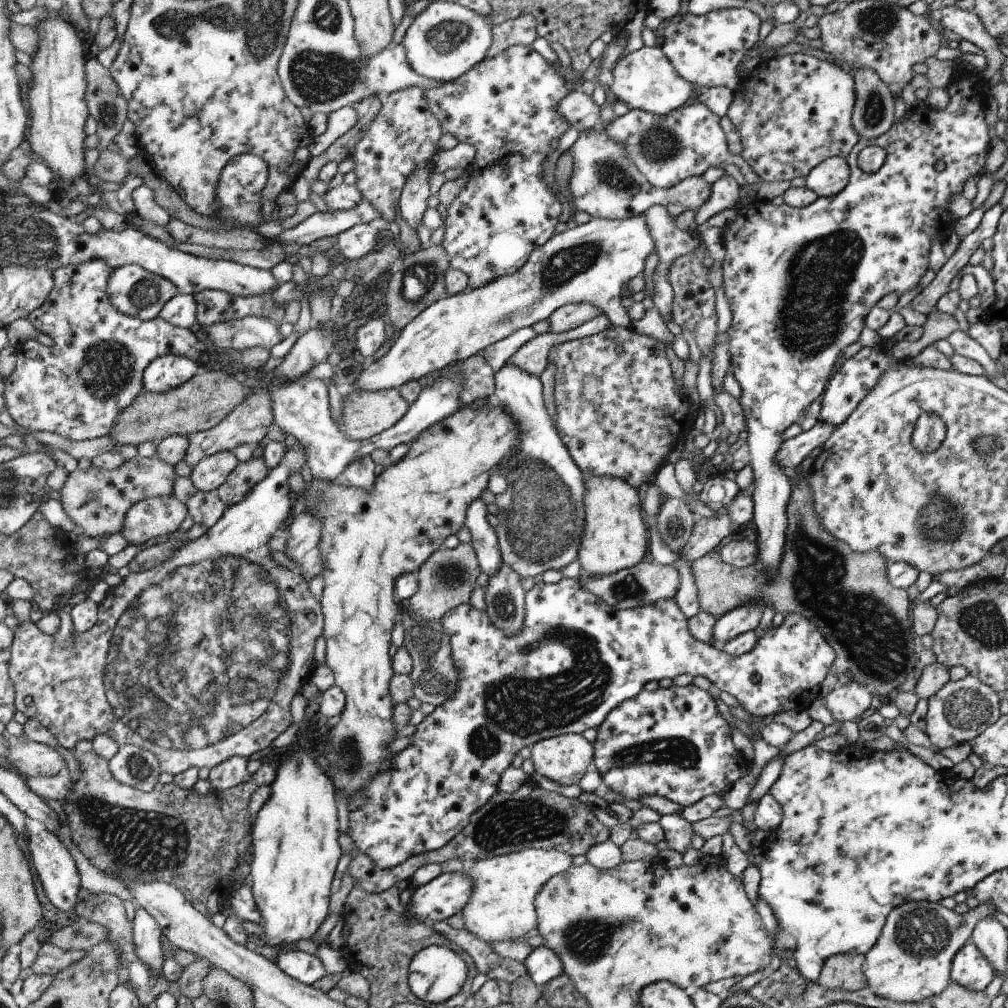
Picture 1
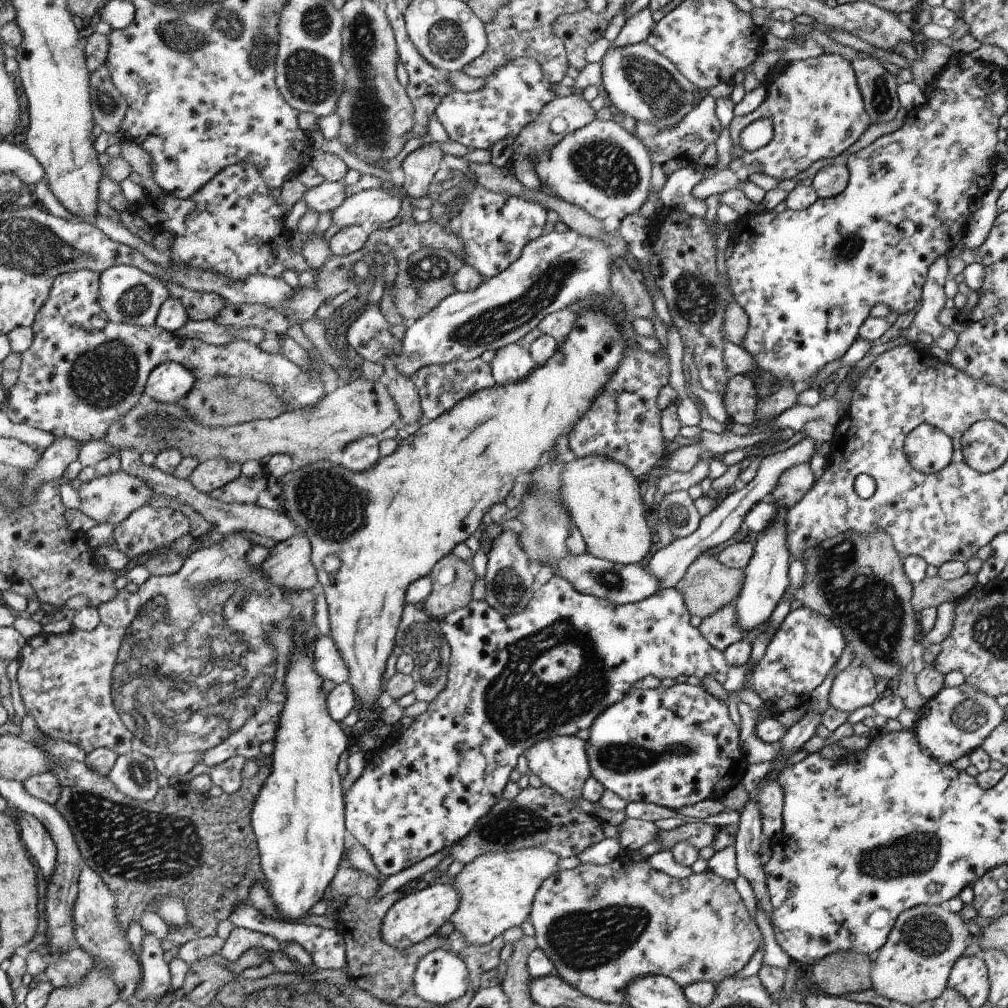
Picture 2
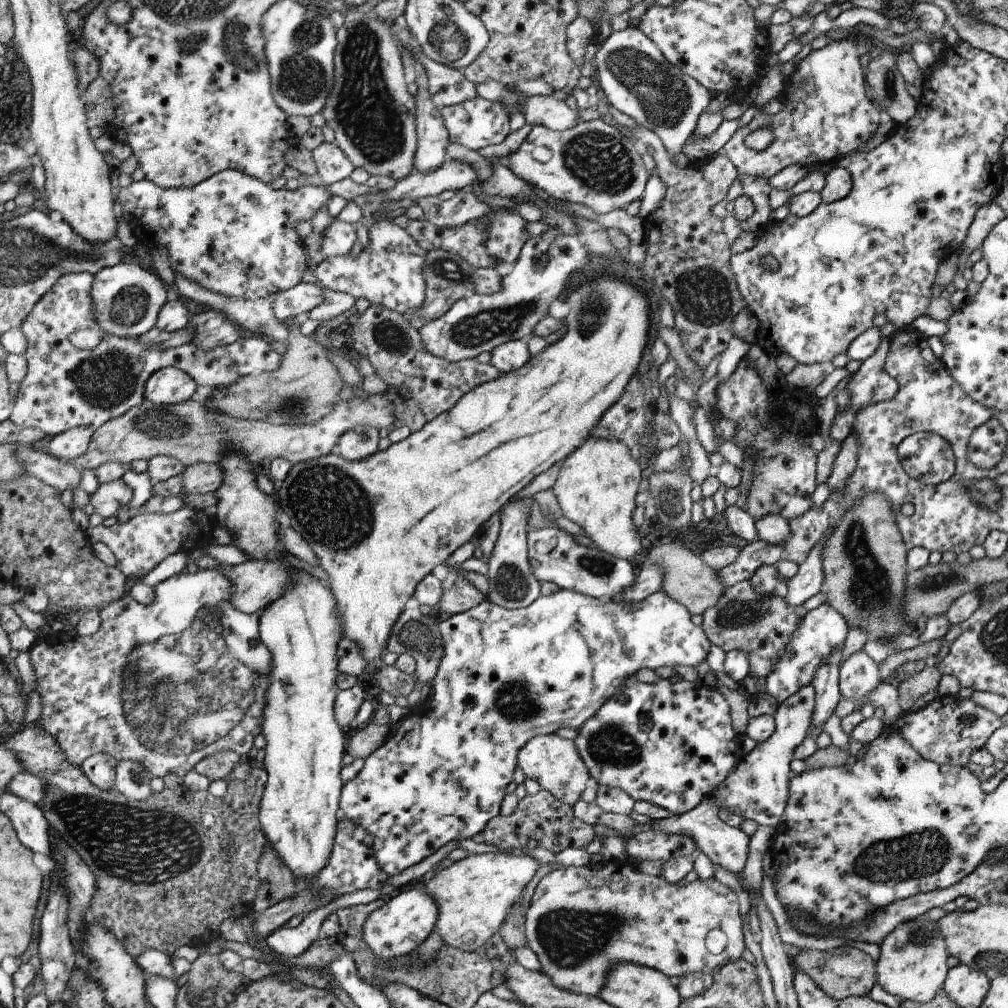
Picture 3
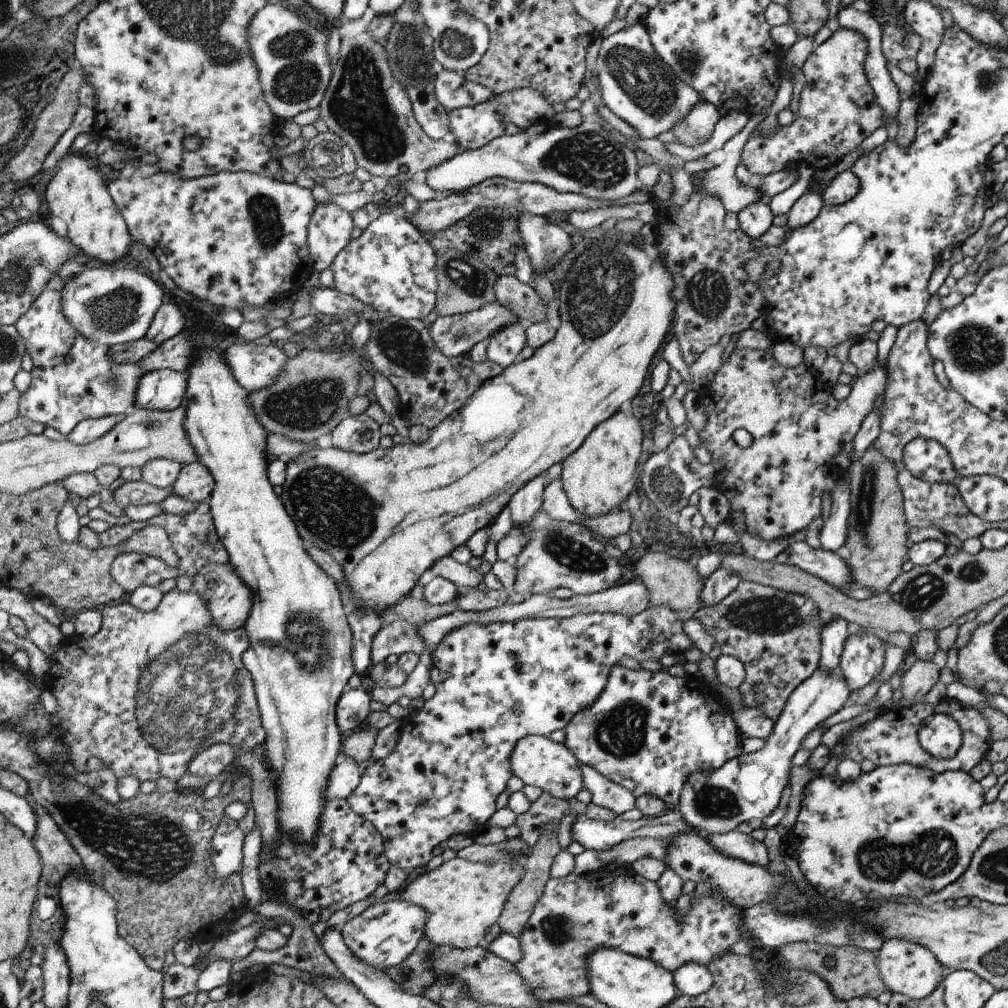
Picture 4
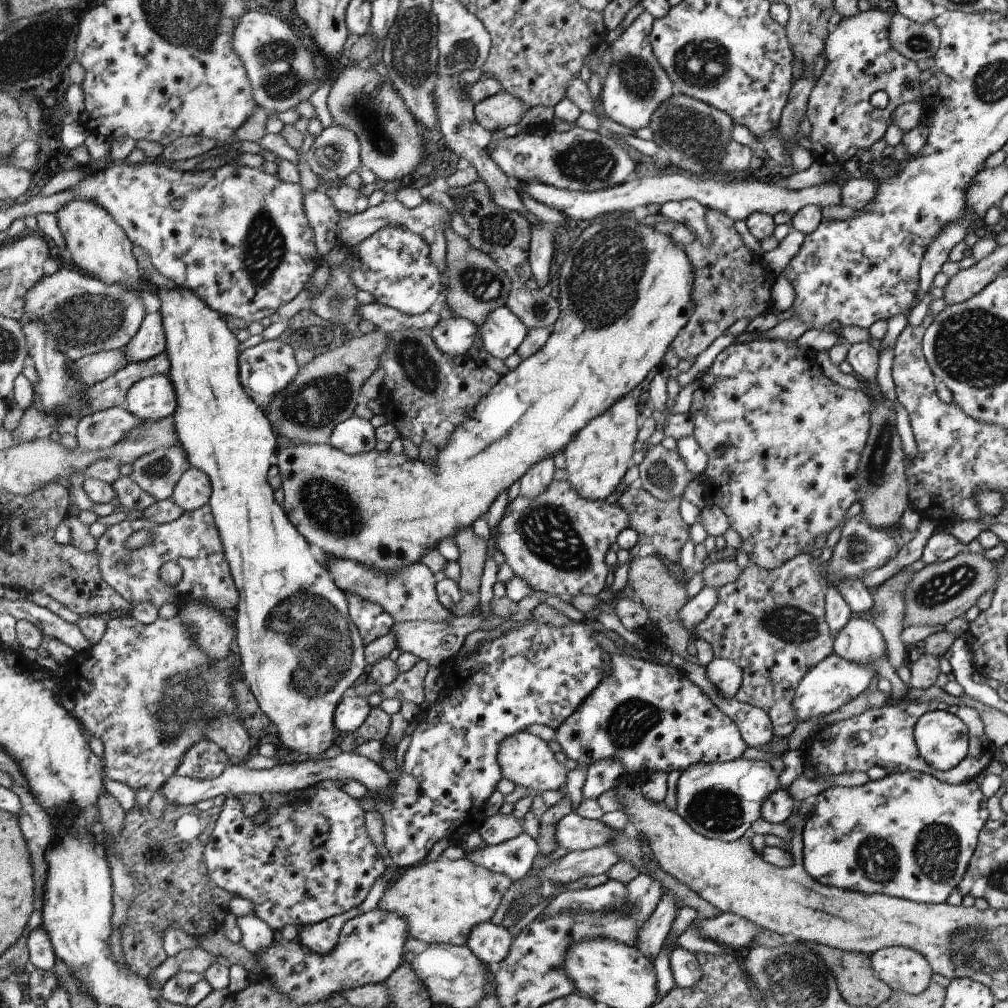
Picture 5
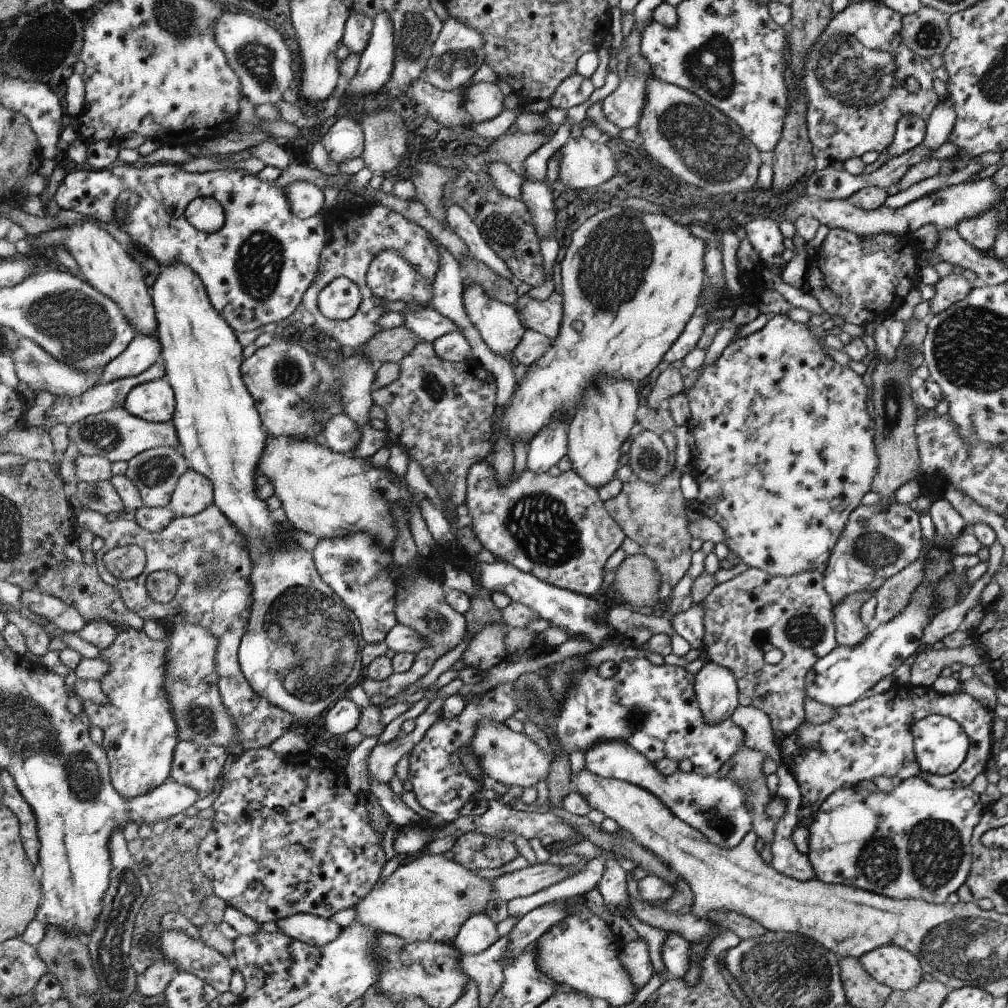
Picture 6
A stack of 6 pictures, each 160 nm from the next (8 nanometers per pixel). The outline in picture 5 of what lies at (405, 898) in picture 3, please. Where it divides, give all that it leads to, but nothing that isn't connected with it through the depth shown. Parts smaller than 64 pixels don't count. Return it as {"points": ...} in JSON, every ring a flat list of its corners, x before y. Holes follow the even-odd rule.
{"points":[[374,909,348,920,342,927,337,945,331,953,321,955,311,951,298,941,274,940,269,947,254,954,255,972,262,970,262,978,286,994,299,1005,313,1005,328,999,334,994,384,983,400,965,405,956,405,944,409,938,408,921,402,914]]}

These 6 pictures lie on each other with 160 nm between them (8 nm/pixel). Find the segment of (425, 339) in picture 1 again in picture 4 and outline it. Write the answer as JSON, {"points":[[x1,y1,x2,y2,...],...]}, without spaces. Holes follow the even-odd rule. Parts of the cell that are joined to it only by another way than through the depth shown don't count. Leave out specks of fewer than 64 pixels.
{"points":[[520,211,518,216,521,220,522,236,525,236,523,248,529,254,534,274,546,273,572,248,571,234,561,226,552,224,545,216,532,214,530,211],[498,302,484,305,477,311,470,311,464,314,454,316,439,316,431,324,430,332,433,333,436,347,450,358,468,354,472,346,481,340,485,342,489,336,497,334,502,327,508,327,509,324,517,323,519,318,516,313,510,312,509,308]]}

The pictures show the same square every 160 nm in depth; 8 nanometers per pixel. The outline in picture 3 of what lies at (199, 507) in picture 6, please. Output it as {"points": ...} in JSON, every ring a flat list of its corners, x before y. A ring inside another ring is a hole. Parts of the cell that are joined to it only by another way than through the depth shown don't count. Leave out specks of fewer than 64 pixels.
{"points":[[196,463,186,466,182,476,183,490,186,494,214,493,224,482,224,470,218,463]]}

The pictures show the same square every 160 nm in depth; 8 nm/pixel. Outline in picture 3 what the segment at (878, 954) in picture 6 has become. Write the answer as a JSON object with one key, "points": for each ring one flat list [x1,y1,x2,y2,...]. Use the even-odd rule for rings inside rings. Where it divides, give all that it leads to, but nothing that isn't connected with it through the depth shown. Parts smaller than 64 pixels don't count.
{"points":[[926,914,898,925,890,934,885,936,883,941,879,944,879,947,881,953,875,964,877,983,880,984,886,992,894,996,899,996,899,1000,910,999,927,1003,943,988,949,971,948,962,946,961,948,960,949,954,937,922,928,920]]}

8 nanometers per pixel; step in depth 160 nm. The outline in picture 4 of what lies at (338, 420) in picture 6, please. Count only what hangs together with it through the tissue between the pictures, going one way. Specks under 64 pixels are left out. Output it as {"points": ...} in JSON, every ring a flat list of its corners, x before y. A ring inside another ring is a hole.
{"points":[[367,413,349,414,330,433,334,447,358,454,376,450,381,437,380,426]]}

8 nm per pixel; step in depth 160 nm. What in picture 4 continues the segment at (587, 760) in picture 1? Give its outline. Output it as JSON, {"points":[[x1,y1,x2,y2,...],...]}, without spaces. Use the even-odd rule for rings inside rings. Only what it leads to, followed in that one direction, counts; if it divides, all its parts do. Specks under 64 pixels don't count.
{"points":[[526,735,511,752,510,766,514,776,518,776,524,784,538,786,543,792,562,800,570,800,578,796,584,786,581,763,564,743,552,742,546,735]]}

